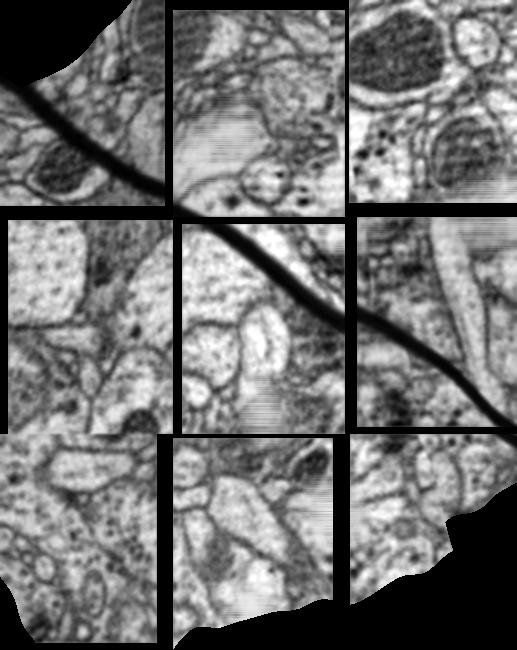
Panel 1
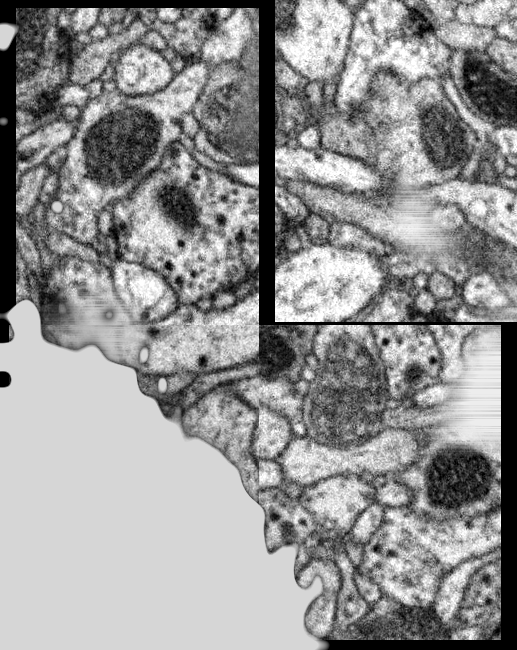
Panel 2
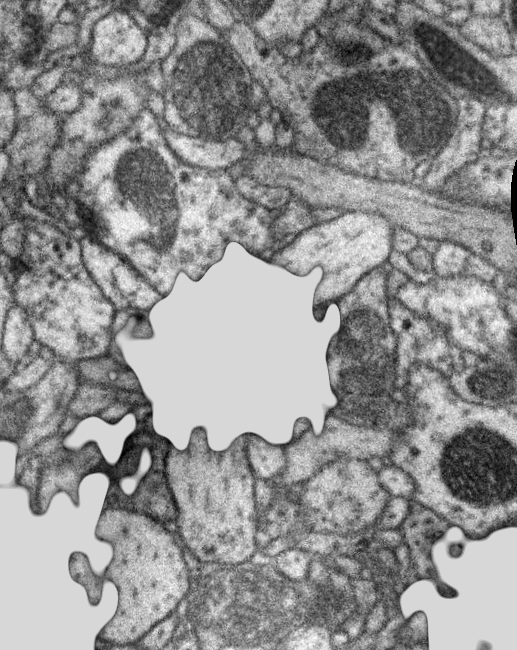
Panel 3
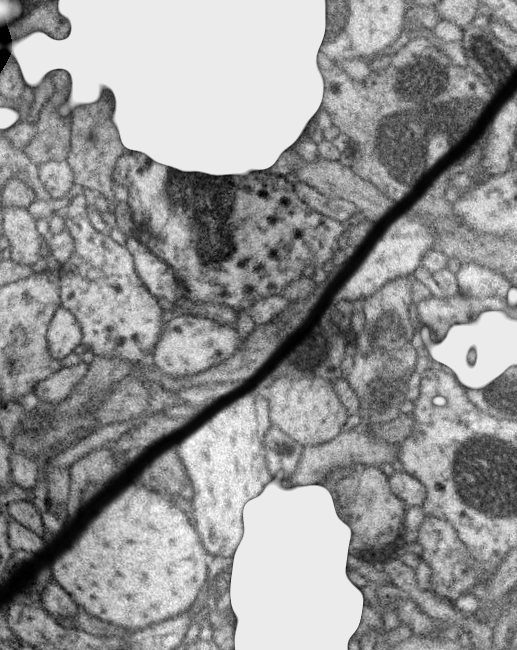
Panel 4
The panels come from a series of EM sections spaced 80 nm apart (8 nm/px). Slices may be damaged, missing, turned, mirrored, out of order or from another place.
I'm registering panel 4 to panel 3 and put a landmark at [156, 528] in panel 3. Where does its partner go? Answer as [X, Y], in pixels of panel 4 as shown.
[172, 511]

